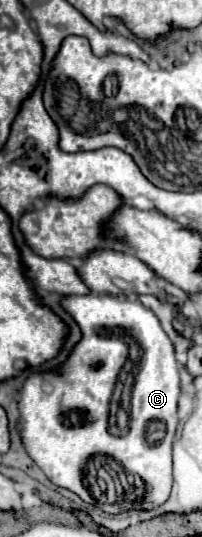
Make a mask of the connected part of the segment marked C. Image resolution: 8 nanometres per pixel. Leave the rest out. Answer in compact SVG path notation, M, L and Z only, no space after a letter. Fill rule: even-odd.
M94 293L66 295L66 297L62 297L60 305L66 309L66 313L80 327L82 339L68 353L64 363L50 369L48 373L46 371L34 371L24 381L24 385L20 389L20 401L18 401L18 411L20 411L18 435L20 435L20 441L26 449L26 453L32 457L32 461L44 471L44 475L54 485L72 491L86 503L95 502L100 509L108 514L119 514L121 508L117 504L94 501L90 490L86 489L84 483L82 483L82 467L86 465L88 457L98 455L98 453L114 457L126 469L126 473L140 475L140 479L146 485L146 497L142 501L142 507L146 507L146 509L158 507L168 499L170 487L172 487L172 437L174 437L176 425L178 425L178 397L180 397L180 377L178 377L178 369L176 369L174 345L168 339L168 335L164 333L164 329L160 327L158 317L148 307L144 307L138 301L138 297L128 299L128 297L118 297L118 295L94 295ZM106 329L112 331L112 337L104 335ZM130 339L134 339L140 345L142 359L140 359L140 369L138 369L138 375L136 375L134 387L132 387L130 431L126 431L122 435L114 435L114 433L110 433L110 423L108 423L108 419L110 419L110 399L112 399L112 393L114 393L114 383L118 379L118 373L120 373L122 365L126 363L126 359L130 355ZM70 411L84 411L86 415L80 423L66 425L64 415L70 413ZM152 421L160 421L160 423L166 425L166 435L160 441L158 439L150 441L148 435L146 435L148 425Z

